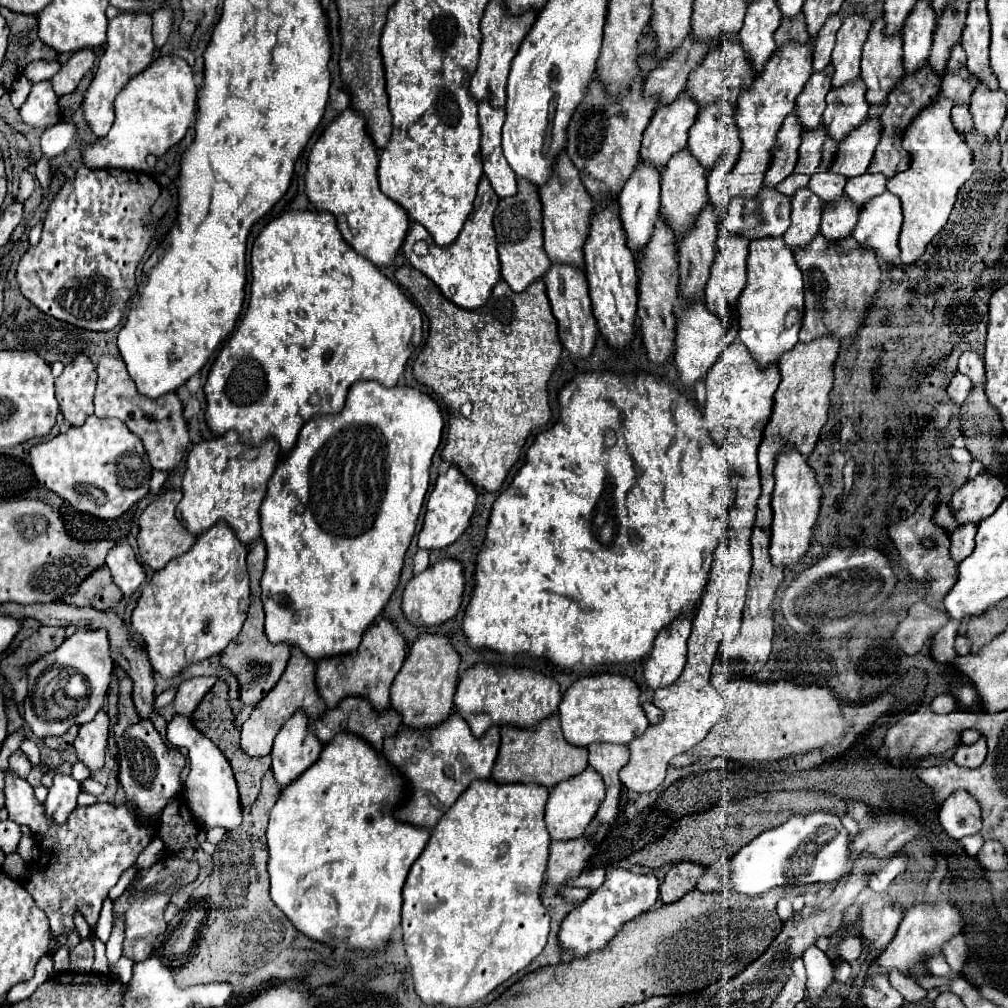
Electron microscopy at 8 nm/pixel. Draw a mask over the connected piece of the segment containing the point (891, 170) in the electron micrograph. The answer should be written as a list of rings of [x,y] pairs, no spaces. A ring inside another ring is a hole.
[[[929,65],[921,67],[917,73],[913,75],[905,75],[903,81],[893,89],[893,95],[887,97],[887,105],[879,117],[881,121],[881,139],[879,145],[875,149],[875,157],[871,161],[869,171],[873,173],[881,173],[887,179],[891,179],[893,175],[907,171],[909,167],[909,153],[901,147],[903,143],[903,131],[907,129],[907,125],[925,109],[933,103],[933,99],[939,95],[939,79],[933,75],[933,71],[929,69]]]

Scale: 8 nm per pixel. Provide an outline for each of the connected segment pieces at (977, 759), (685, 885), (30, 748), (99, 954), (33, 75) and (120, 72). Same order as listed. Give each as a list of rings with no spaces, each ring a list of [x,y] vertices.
[[[981,737],[977,743],[973,745],[959,745],[955,755],[953,755],[953,761],[959,765],[959,767],[969,767],[969,769],[977,769],[981,767],[981,763],[985,761],[987,757],[987,743],[985,739]]]
[[[675,863],[667,871],[659,893],[663,903],[675,903],[683,895],[687,895],[691,889],[695,889],[697,879],[703,875],[703,867],[697,863]]]
[[[25,739],[25,741],[23,741],[23,745],[21,745],[21,751],[31,759],[31,763],[33,763],[33,765],[37,765],[37,763],[39,763],[41,753],[39,753],[39,747],[37,747],[33,741]]]
[[[93,938],[93,946],[94,946],[93,971],[101,975],[109,975],[110,969],[109,963],[107,963],[105,943],[103,943],[98,938]]]
[[[31,61],[27,67],[25,67],[25,75],[29,81],[37,83],[37,81],[45,81],[45,79],[51,79],[57,71],[59,71],[59,63],[57,61]]]
[[[119,13],[113,21],[109,21],[107,49],[99,59],[97,75],[93,77],[93,81],[87,89],[85,101],[83,101],[85,119],[93,127],[95,135],[99,135],[99,137],[107,135],[107,131],[111,129],[111,125],[115,121],[115,111],[113,111],[115,97],[129,83],[129,79],[133,79],[137,73],[145,71],[145,67],[151,65],[153,53],[155,53],[155,45],[151,39],[151,17],[149,15],[145,15],[145,13]]]

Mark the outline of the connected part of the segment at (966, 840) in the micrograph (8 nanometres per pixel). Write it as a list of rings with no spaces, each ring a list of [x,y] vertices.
[[[971,835],[971,837],[963,837],[961,847],[967,851],[967,855],[977,855],[977,851],[981,849],[981,845],[985,843],[985,839],[981,835]]]

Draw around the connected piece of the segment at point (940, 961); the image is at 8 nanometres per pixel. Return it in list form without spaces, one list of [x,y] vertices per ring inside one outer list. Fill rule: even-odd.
[[[933,955],[933,957],[929,957],[927,959],[927,967],[929,967],[929,971],[933,973],[933,975],[951,975],[951,971],[949,971],[949,967],[947,967],[947,961],[945,961],[945,957],[943,955]]]

